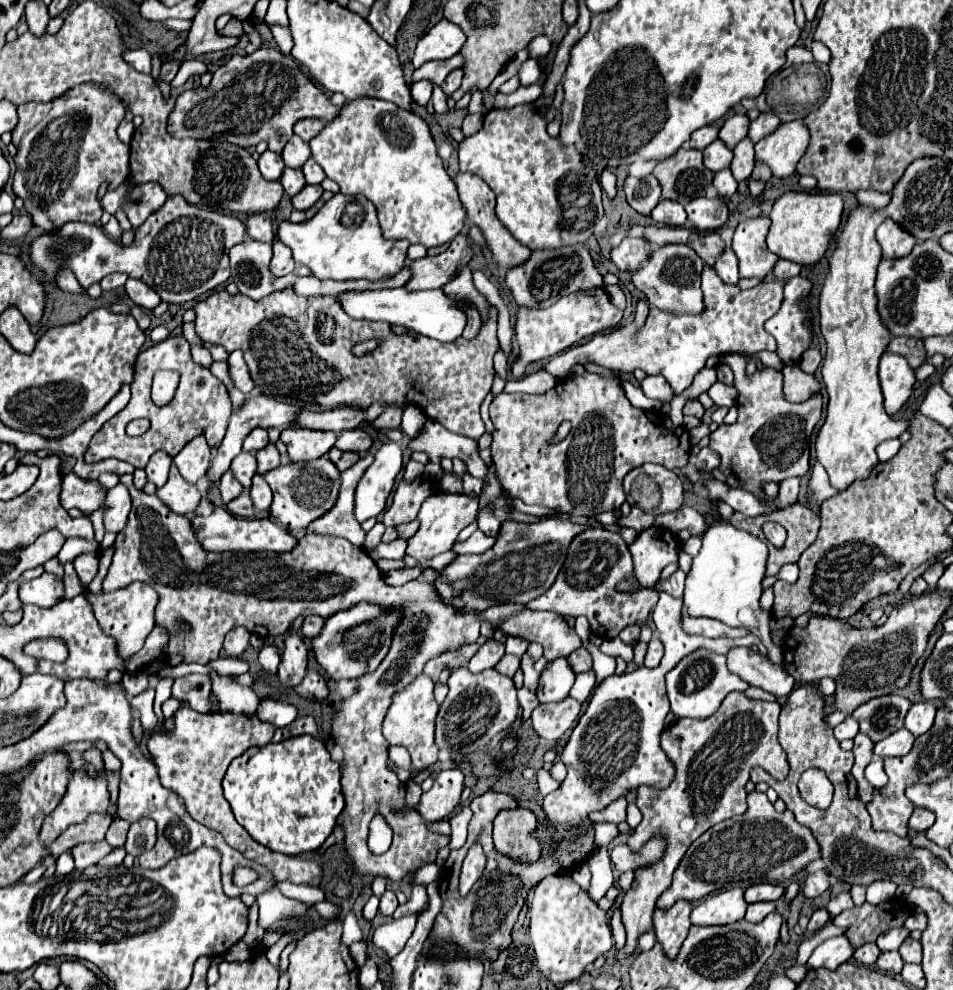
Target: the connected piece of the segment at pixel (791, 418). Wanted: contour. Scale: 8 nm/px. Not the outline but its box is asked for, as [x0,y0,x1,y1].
[709,355,821,493]

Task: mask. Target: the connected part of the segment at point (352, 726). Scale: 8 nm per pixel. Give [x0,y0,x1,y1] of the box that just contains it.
[103,475,583,881]

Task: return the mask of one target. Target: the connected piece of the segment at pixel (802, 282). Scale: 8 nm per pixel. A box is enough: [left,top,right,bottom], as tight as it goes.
[765,277,811,365]

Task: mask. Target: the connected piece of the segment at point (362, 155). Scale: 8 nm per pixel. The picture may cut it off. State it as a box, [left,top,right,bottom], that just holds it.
[309,99,467,247]

